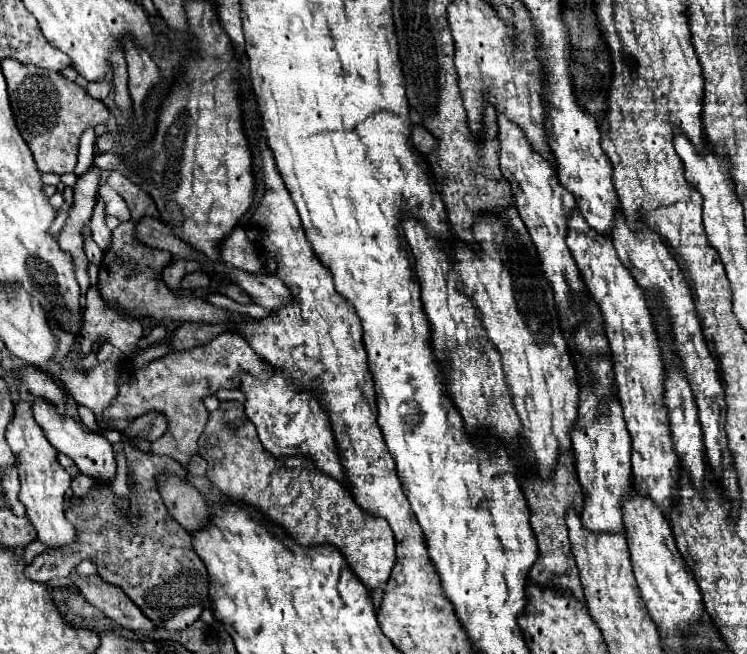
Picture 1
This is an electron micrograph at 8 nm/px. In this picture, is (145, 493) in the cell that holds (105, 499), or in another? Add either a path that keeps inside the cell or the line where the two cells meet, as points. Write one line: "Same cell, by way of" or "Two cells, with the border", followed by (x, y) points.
Same cell, by way of (123, 521)

